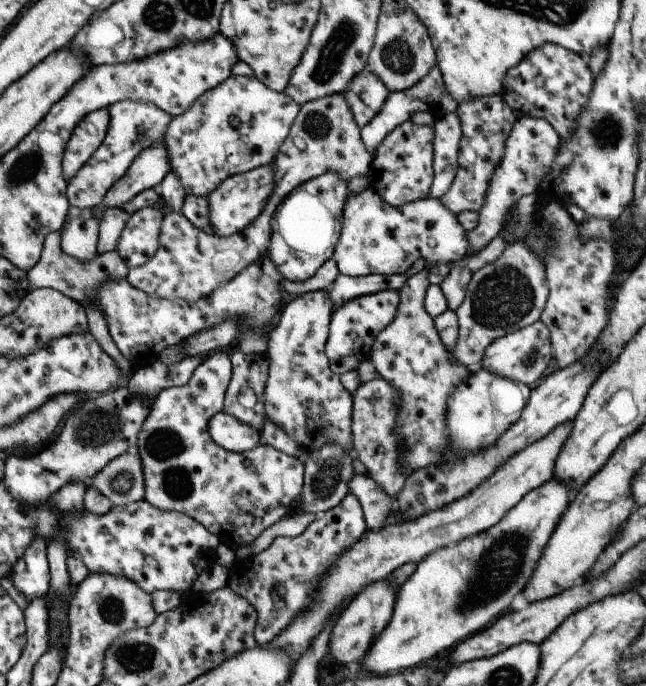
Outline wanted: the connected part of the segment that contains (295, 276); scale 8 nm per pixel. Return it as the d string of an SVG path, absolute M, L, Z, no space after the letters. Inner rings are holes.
M273 212L273 218L271 220L271 236L269 238L269 244L267 248L267 256L269 260L277 266L279 274L284 279L290 282L303 282L310 278L325 260L331 259L331 254L334 252L333 246L327 246L321 254L305 254L305 252L297 252L297 250L291 250L281 234L279 234L279 226L275 222L275 212Z

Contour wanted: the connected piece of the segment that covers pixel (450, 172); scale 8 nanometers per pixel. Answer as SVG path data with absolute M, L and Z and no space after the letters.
M447 112L434 122L432 143L432 182L429 197L439 199L451 186L457 169L457 144L461 138L460 123L454 112Z

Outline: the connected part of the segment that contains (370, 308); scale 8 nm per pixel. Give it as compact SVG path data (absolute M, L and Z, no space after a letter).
M388 289L353 298L334 310L324 345L324 354L331 372L339 376L353 371L363 358L370 358L371 344L397 314L399 301L398 291Z

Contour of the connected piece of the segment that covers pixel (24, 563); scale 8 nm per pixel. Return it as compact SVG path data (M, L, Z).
M38 537L29 542L23 556L15 560L13 568L5 576L15 590L19 590L27 604L34 598L44 597L49 584L49 569L46 559L46 544Z

